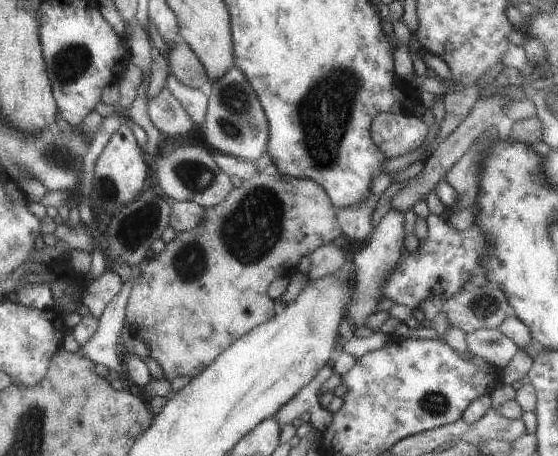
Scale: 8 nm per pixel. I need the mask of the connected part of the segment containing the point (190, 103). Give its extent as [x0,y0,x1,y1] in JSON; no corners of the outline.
[163,74,208,125]

